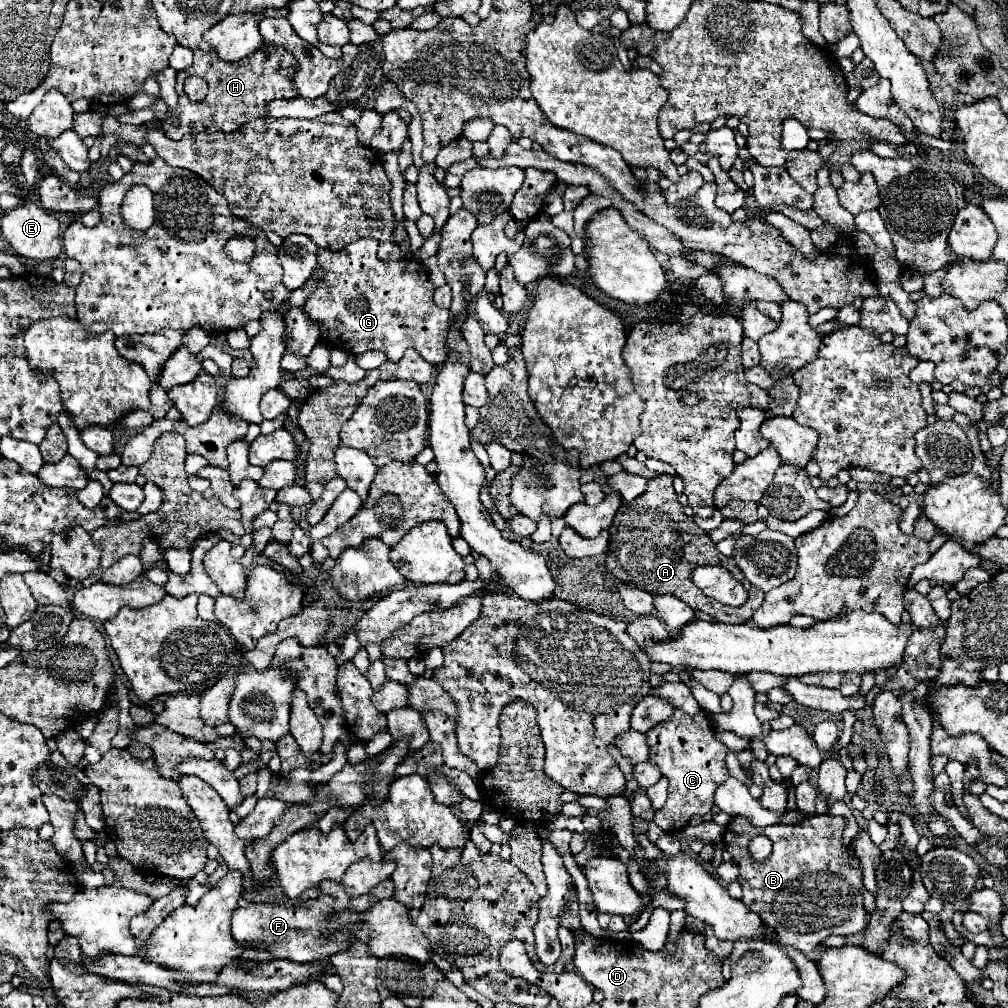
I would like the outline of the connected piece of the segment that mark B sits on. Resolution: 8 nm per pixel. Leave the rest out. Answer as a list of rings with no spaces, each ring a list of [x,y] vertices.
[[[734,816],[724,832],[724,848],[732,854],[732,860],[738,864],[740,868],[740,886],[742,886],[742,902],[756,914],[760,914],[760,918],[764,918],[764,922],[768,922],[768,926],[772,926],[772,930],[776,930],[776,942],[780,946],[792,946],[804,954],[812,952],[814,948],[820,946],[820,942],[830,936],[830,934],[856,934],[856,932],[864,932],[864,926],[868,922],[868,914],[862,906],[862,896],[860,896],[860,886],[862,886],[862,870],[860,870],[860,862],[858,858],[852,854],[846,854],[846,848],[842,844],[842,830],[846,826],[846,820],[840,816],[812,816],[812,818],[804,818],[800,824],[796,826],[768,826],[762,828],[762,834],[766,834],[772,842],[772,854],[758,862],[748,854],[748,844],[754,836],[760,834],[760,828],[754,828],[744,816]]]

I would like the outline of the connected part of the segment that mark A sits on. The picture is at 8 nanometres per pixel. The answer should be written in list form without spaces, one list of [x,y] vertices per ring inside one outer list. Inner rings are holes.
[[[660,474],[648,480],[648,490],[632,502],[624,502],[614,516],[610,526],[610,548],[604,554],[608,570],[620,582],[634,582],[642,590],[654,594],[674,594],[676,598],[684,600],[690,608],[702,610],[704,614],[712,616],[720,622],[730,624],[744,624],[752,618],[756,608],[764,600],[764,592],[754,588],[748,580],[744,580],[744,588],[748,590],[748,602],[744,606],[732,608],[718,604],[710,598],[704,598],[696,586],[692,586],[692,570],[698,566],[724,566],[728,572],[736,574],[736,562],[732,558],[722,556],[714,542],[702,532],[682,510],[678,502],[678,494],[672,486],[672,476]]]

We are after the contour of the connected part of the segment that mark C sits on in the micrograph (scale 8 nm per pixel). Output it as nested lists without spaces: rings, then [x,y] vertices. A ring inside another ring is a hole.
[[[674,710],[670,720],[660,722],[646,734],[650,746],[650,762],[660,768],[660,772],[670,780],[668,800],[664,808],[654,814],[654,822],[674,834],[682,830],[692,816],[708,814],[714,804],[714,792],[720,784],[728,780],[726,754],[728,748],[714,736],[714,728],[708,720],[708,714],[700,710],[696,716],[688,716],[682,710]]]

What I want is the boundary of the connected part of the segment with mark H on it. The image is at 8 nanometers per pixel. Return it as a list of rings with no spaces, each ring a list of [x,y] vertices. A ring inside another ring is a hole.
[[[262,44],[254,54],[242,58],[240,62],[224,62],[218,58],[218,54],[212,50],[208,54],[196,50],[194,52],[194,64],[184,70],[178,72],[176,76],[176,90],[178,90],[178,106],[174,108],[174,116],[180,120],[180,126],[174,130],[168,130],[168,120],[172,124],[172,118],[166,116],[160,124],[162,124],[162,132],[166,138],[170,140],[180,140],[184,134],[190,132],[234,132],[240,126],[244,126],[246,122],[254,120],[254,118],[264,118],[266,116],[266,106],[272,100],[278,98],[296,98],[298,90],[292,84],[292,78],[298,70],[298,62],[296,58],[280,48],[280,46],[270,46],[270,44]],[[186,76],[202,76],[210,90],[206,100],[202,102],[192,102],[188,100],[188,96],[182,92],[182,84]]]

